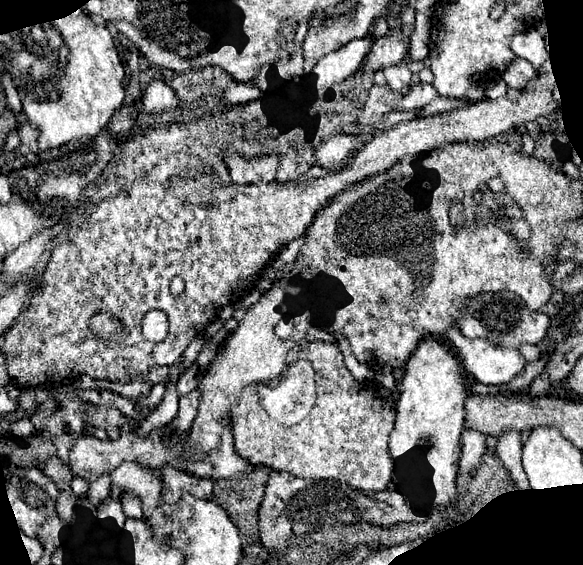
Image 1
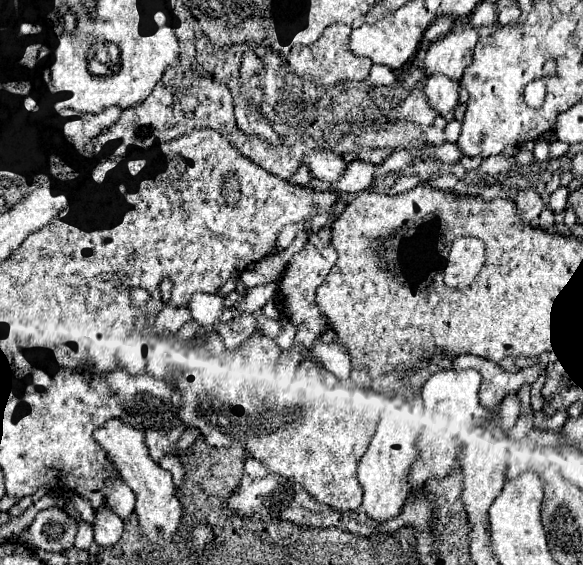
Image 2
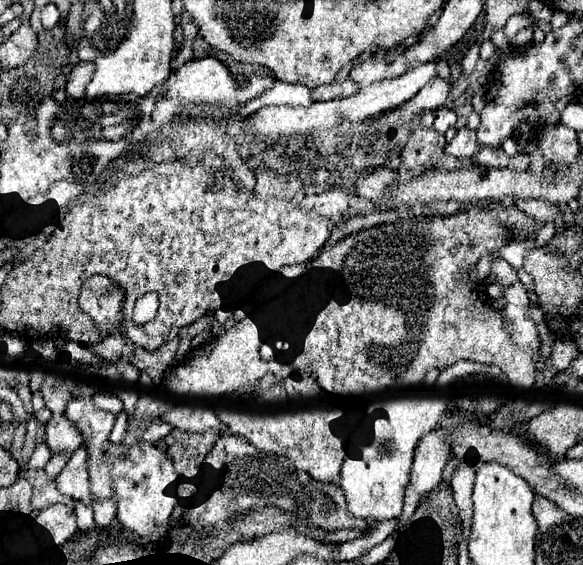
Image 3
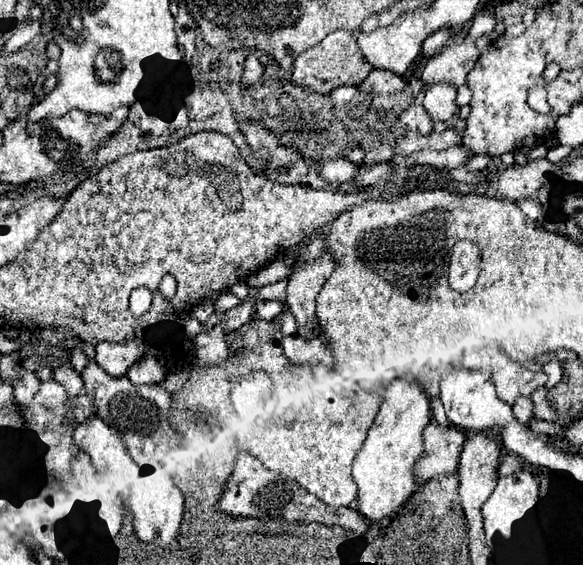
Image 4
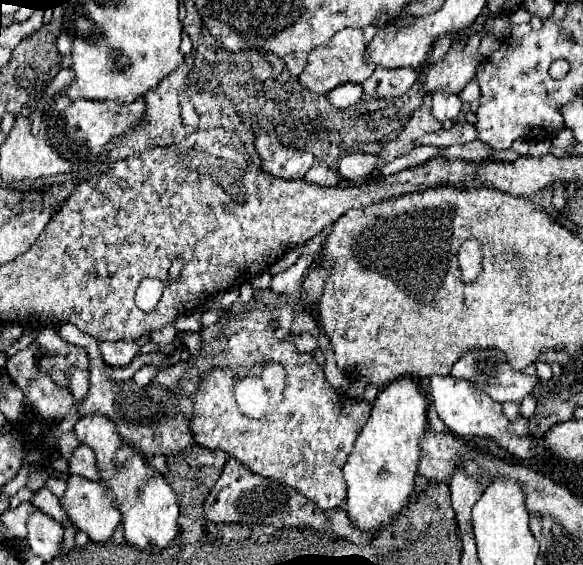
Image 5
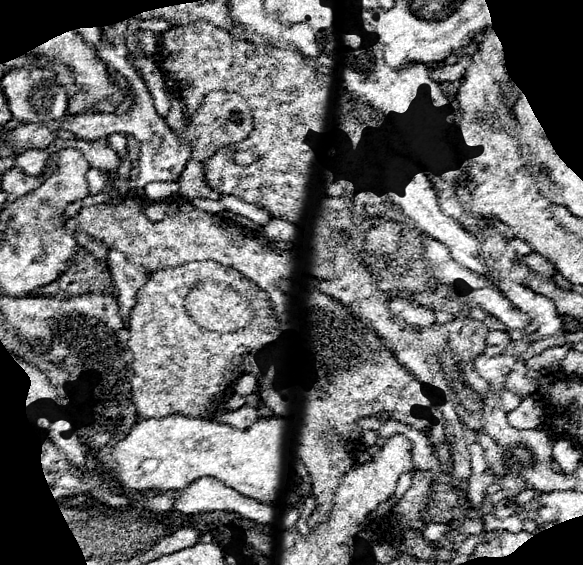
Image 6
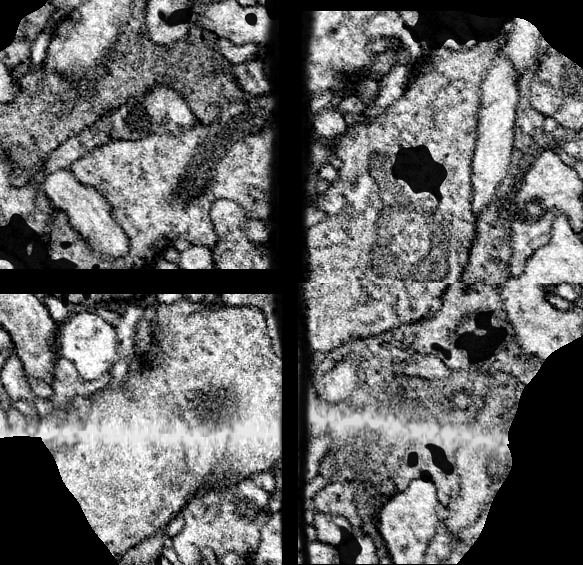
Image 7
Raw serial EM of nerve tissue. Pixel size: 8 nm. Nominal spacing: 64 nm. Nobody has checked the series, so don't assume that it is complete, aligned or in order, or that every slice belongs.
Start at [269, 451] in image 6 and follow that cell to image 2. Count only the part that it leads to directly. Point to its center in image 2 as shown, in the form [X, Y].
[383, 472]

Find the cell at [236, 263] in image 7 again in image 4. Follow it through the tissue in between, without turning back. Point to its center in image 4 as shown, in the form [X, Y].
[309, 279]

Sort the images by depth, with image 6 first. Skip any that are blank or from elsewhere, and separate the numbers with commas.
6, 3, 1, 5, 4, 2, 7

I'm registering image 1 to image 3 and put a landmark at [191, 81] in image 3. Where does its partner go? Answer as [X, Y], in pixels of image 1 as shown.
[143, 102]

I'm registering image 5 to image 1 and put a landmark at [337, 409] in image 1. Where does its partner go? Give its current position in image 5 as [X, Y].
[305, 416]

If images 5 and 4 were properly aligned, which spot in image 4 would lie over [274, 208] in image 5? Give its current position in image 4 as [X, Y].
[267, 211]

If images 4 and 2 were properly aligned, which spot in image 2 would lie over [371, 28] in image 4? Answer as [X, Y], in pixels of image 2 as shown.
[369, 23]

